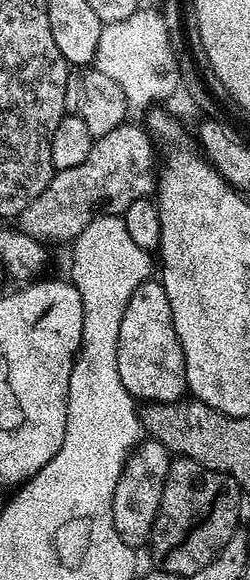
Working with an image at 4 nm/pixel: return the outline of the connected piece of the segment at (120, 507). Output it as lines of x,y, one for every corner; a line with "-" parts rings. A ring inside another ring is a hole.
151,439
141,440
132,450
124,465
124,474
118,479
118,487
114,487
114,523
120,532
122,543
136,547
139,541
147,542
152,536
152,524
160,514
164,480
168,477
168,469
172,466
173,458
168,448
162,443

